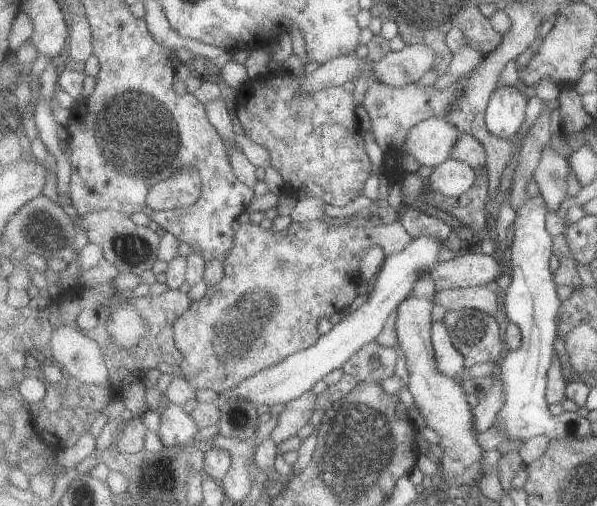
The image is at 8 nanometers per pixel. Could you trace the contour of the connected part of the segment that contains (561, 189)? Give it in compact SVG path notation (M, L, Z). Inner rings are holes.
M550 145L545 147L534 180L539 184L540 193L550 211L557 211L563 199L567 198L569 174L570 158L561 155Z

